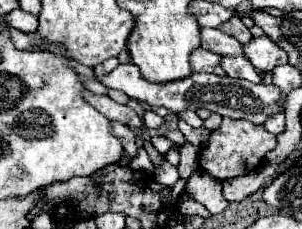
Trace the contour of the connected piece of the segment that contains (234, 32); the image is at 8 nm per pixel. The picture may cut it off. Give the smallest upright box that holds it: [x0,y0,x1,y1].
[221,16,251,46]

